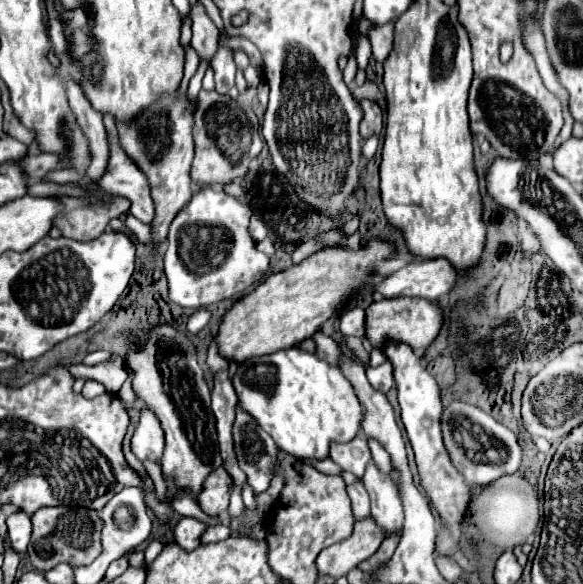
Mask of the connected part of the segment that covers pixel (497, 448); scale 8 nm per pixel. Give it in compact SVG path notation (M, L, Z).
M450 402L442 416L444 446L454 462L454 466L464 474L468 484L488 486L504 474L514 474L522 464L522 448L512 430L496 422L490 414L482 412L478 406L464 402Z

